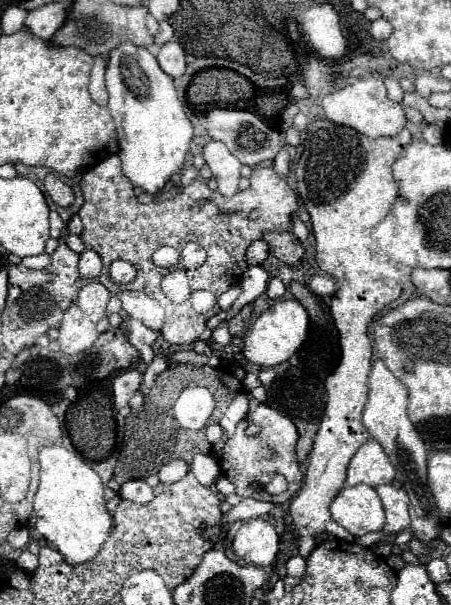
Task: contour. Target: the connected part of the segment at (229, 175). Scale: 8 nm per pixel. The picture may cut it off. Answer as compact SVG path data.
M210 141L202 151L212 175L218 181L218 191L226 197L232 197L238 191L240 167L242 163L218 141Z

